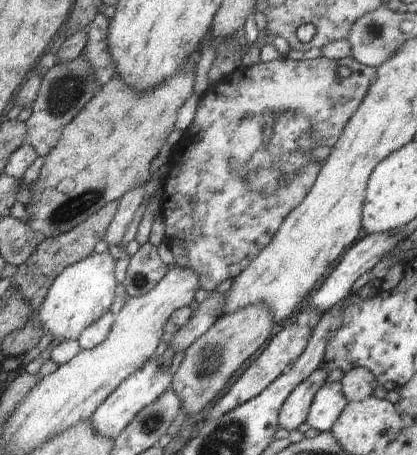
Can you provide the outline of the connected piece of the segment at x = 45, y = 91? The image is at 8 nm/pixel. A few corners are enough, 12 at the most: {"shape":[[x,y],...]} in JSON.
{"shape":[[84,55],[56,62],[26,120],[46,158],[101,92]]}

